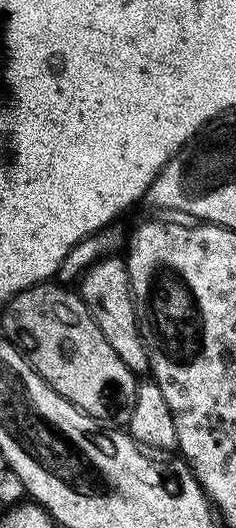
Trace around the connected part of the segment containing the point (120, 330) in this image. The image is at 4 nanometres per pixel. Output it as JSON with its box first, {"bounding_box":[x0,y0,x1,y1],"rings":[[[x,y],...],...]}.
{"bounding_box":[78,254,150,374],"rings":[[[114,254],[105,256],[90,266],[79,281],[78,293],[94,316],[102,334],[109,340],[110,346],[118,356],[122,356],[122,362],[133,373],[142,374],[147,370],[150,360],[140,332],[140,316],[135,295],[132,293],[127,261],[123,257],[116,258],[116,256]]]}

